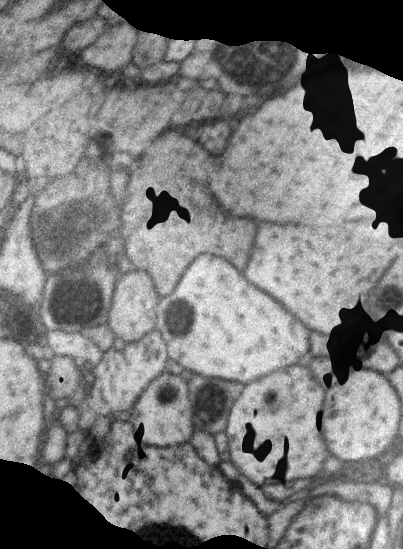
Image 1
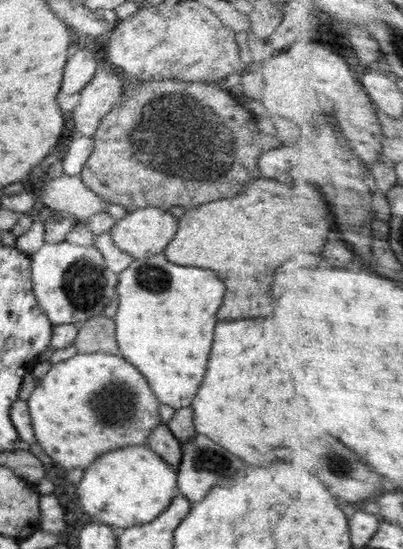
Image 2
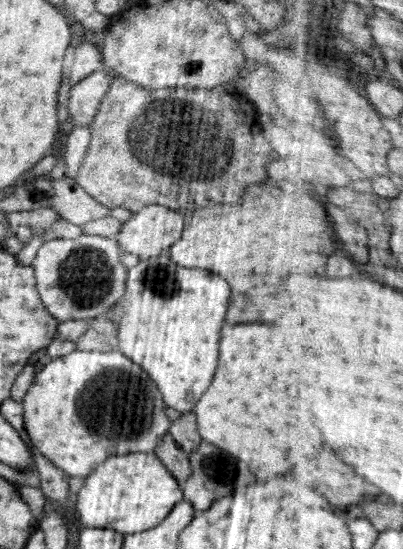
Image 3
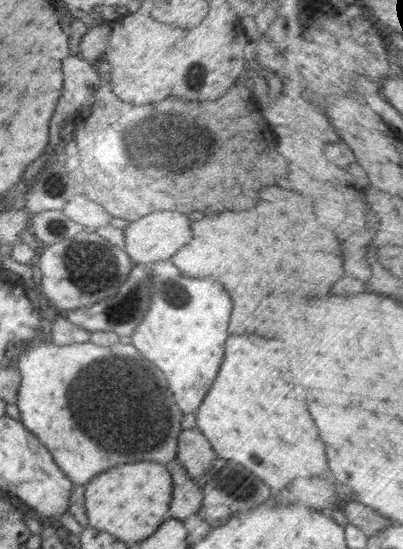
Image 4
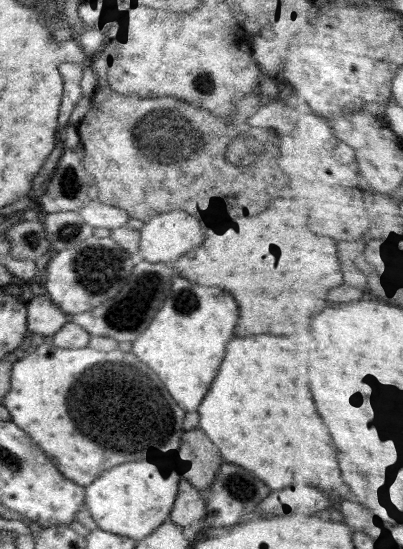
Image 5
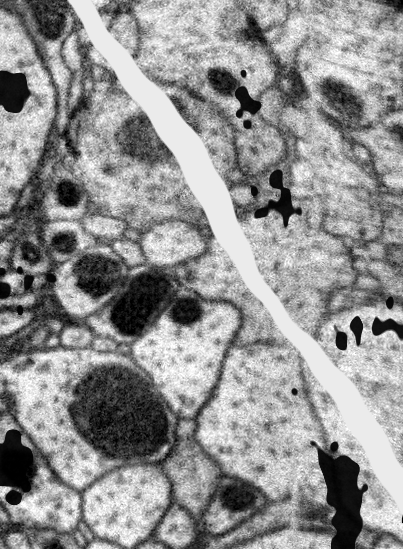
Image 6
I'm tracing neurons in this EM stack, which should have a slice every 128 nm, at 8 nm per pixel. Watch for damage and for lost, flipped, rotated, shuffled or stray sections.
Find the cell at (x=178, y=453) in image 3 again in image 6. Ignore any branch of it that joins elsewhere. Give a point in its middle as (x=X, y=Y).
(x=176, y=530)

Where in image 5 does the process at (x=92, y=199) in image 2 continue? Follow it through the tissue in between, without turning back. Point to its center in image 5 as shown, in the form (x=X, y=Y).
(x=97, y=215)

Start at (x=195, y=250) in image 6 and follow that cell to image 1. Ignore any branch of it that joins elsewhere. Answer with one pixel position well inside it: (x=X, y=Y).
(x=132, y=314)

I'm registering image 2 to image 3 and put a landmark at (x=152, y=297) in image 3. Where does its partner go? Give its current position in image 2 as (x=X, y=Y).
(x=149, y=298)

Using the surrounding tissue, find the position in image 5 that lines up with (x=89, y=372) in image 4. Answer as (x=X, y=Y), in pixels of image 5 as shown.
(x=86, y=378)

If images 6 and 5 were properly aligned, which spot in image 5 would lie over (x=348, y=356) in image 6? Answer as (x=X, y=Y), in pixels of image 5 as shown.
(x=338, y=366)

